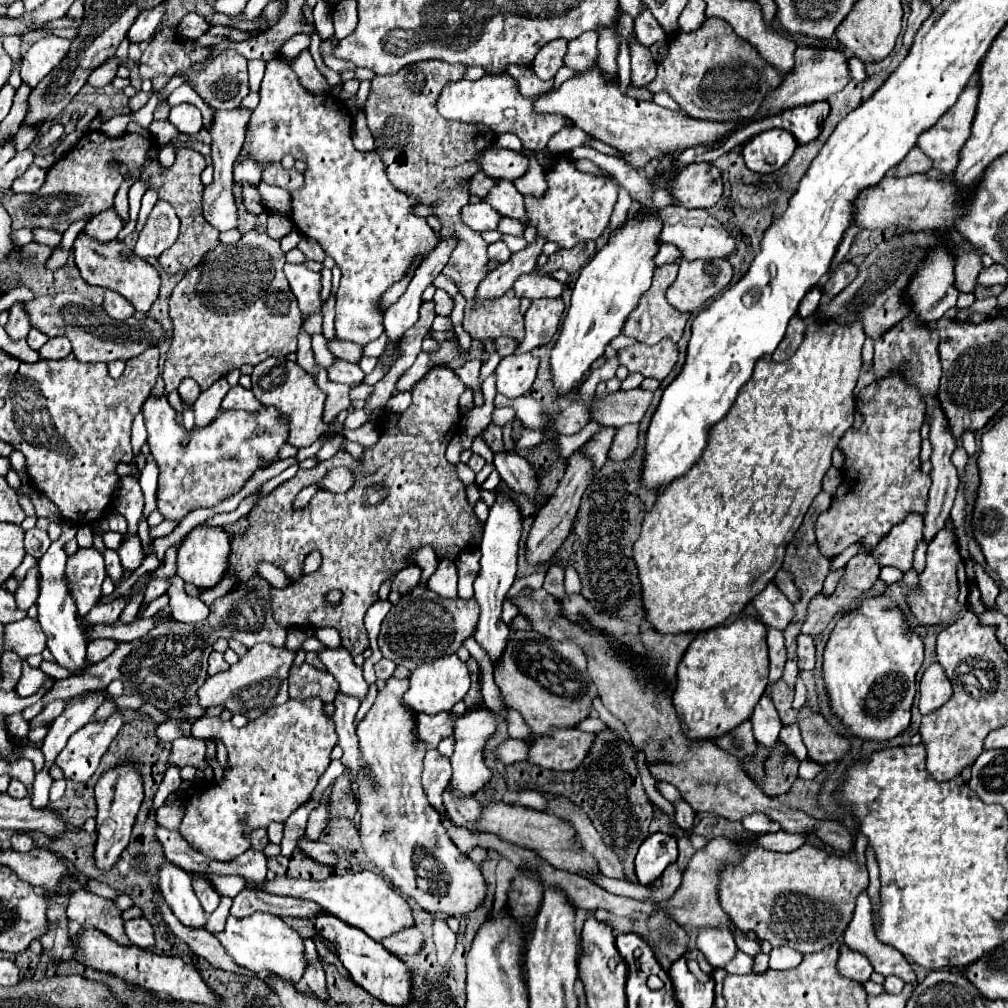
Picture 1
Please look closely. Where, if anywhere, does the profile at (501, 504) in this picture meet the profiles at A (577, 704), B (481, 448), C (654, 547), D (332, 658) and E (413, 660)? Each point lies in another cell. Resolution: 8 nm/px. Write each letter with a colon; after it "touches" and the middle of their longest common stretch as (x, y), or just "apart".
A: touches (503, 652)
B: apart
C: apart
D: apart
E: touches (479, 614)

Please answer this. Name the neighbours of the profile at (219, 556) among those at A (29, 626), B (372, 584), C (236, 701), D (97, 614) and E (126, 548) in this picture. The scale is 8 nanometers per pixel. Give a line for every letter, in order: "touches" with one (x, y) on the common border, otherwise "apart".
A: apart
B: touches (229, 555)
C: apart
D: apart
E: apart

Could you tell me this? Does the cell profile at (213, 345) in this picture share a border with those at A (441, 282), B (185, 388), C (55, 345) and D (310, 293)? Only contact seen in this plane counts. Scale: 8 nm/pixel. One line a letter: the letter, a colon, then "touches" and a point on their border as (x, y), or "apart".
A: apart
B: touches (190, 378)
C: apart
D: touches (291, 290)

